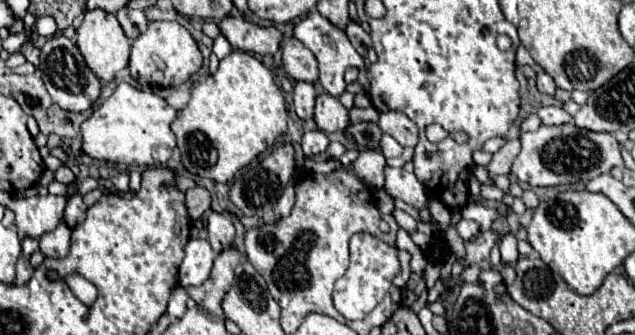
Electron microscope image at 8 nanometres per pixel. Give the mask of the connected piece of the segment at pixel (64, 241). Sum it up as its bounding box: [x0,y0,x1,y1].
[39,223,71,257]

